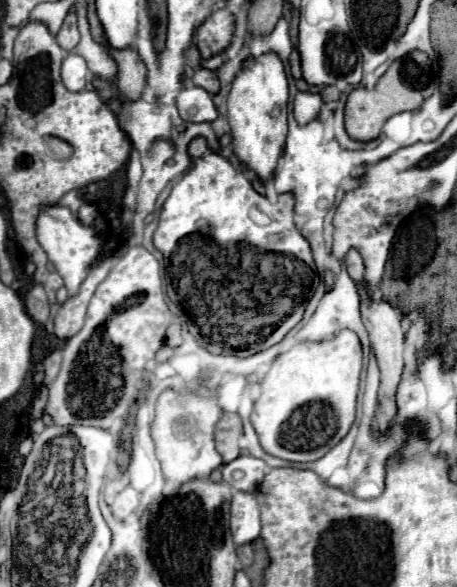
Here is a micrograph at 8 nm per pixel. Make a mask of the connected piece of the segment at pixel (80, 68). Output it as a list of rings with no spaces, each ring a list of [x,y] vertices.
[[[69,54],[65,60],[63,60],[63,66],[61,66],[61,80],[65,84],[67,90],[71,92],[81,92],[87,84],[87,64],[81,56],[77,54]]]

